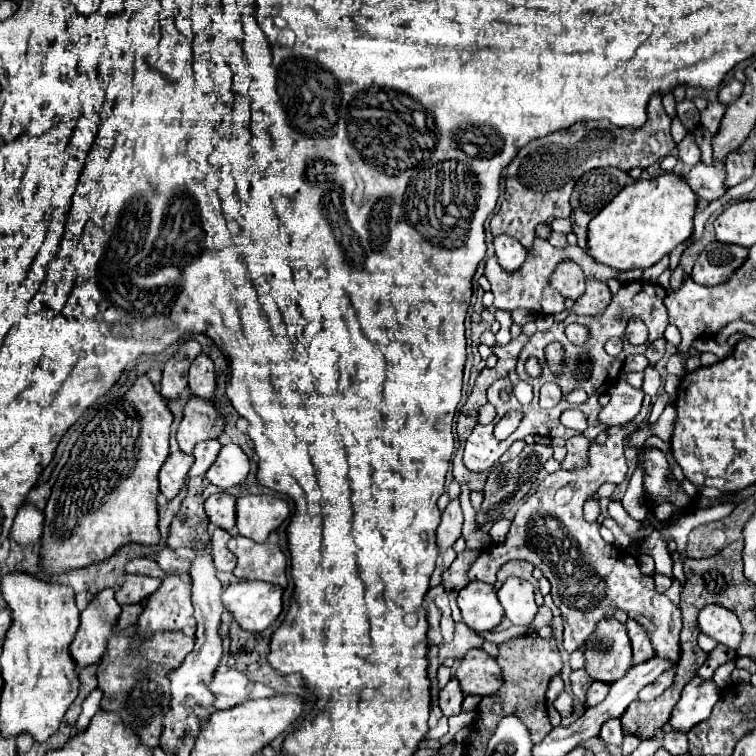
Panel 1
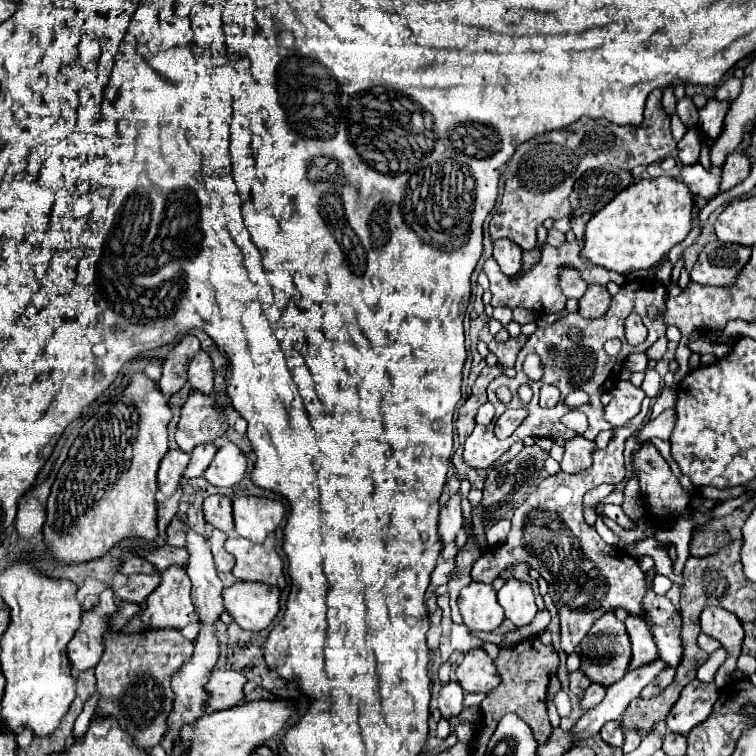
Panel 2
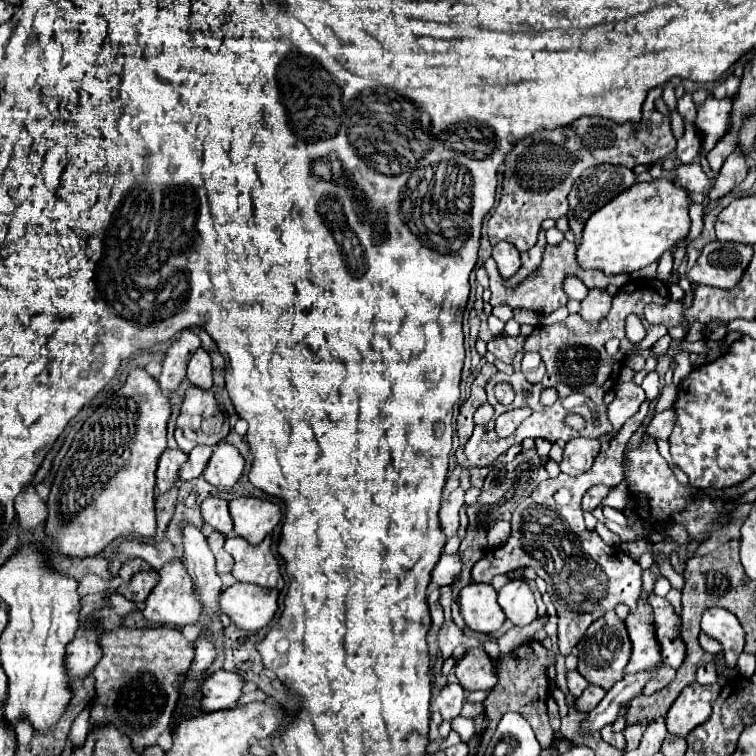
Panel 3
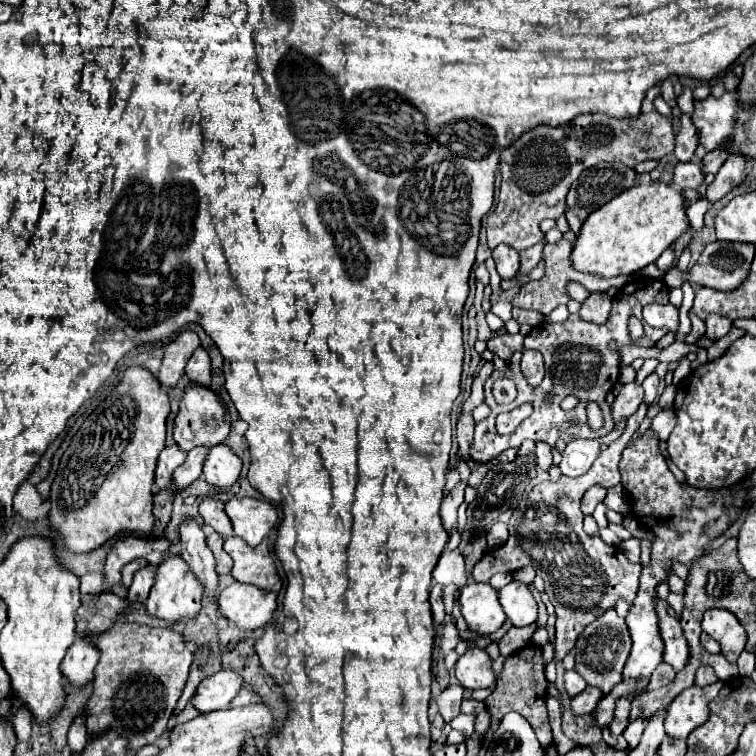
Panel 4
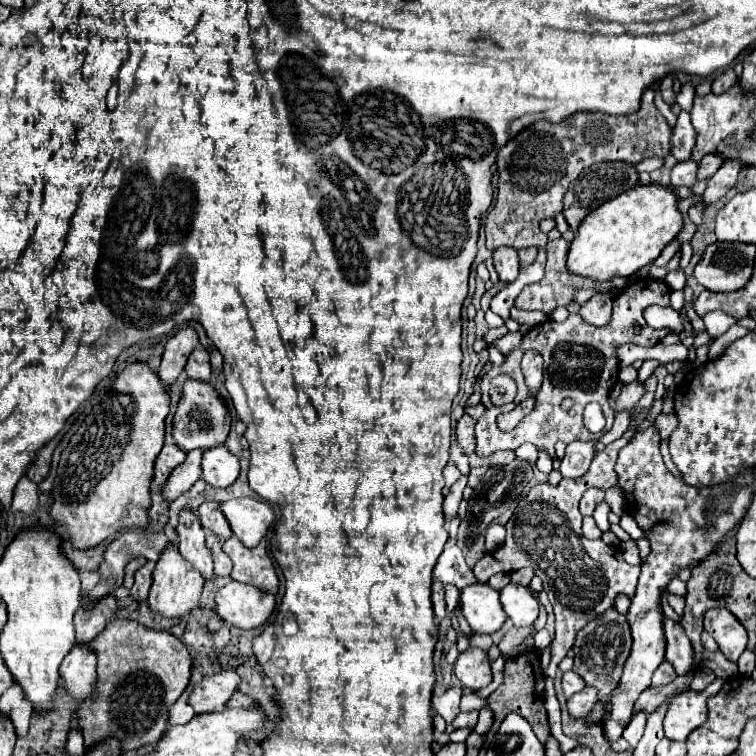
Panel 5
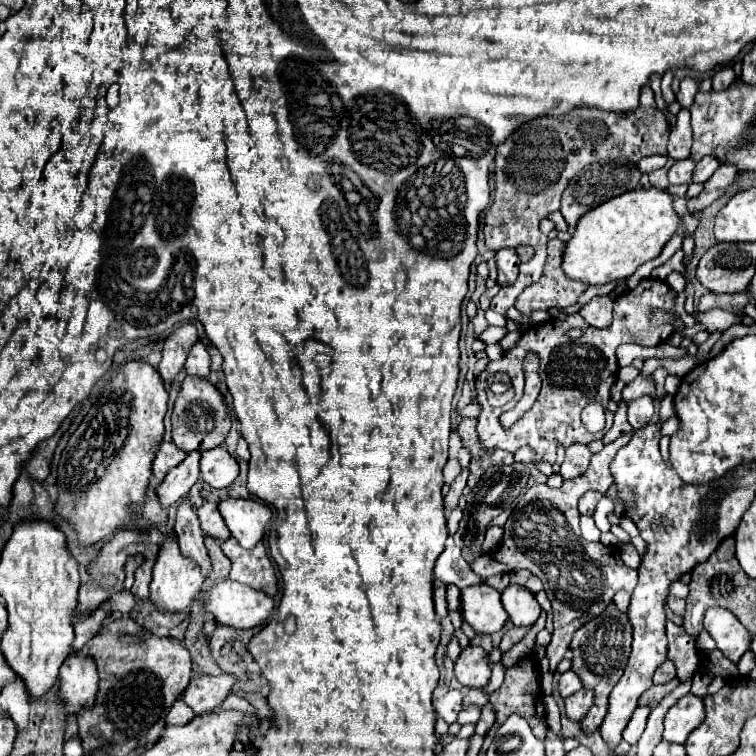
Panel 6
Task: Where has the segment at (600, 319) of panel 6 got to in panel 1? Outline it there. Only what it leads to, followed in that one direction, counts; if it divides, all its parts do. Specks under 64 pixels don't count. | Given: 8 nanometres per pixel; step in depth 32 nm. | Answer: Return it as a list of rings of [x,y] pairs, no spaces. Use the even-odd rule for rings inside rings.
[[[588,280],[584,296],[576,300],[572,312],[582,314],[582,316],[600,316],[606,310],[606,306],[610,304],[610,298],[612,298],[612,294],[606,284]]]

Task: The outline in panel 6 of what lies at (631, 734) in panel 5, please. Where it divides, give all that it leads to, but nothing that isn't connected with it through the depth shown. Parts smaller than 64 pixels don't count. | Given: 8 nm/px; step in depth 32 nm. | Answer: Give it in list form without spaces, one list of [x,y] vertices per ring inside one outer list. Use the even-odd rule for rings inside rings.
[[[638,706],[638,708],[636,708],[636,712],[632,714],[628,726],[624,728],[624,740],[626,740],[628,744],[634,746],[634,744],[640,740],[648,716],[650,716],[650,706]]]

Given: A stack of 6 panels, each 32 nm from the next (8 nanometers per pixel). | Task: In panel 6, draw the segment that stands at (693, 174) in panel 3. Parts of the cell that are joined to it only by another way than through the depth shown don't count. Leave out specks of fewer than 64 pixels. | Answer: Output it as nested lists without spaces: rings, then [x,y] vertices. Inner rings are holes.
[[[686,158],[686,160],[676,160],[672,164],[672,168],[668,170],[668,180],[670,184],[690,184],[692,182],[692,168],[694,168],[694,160]]]

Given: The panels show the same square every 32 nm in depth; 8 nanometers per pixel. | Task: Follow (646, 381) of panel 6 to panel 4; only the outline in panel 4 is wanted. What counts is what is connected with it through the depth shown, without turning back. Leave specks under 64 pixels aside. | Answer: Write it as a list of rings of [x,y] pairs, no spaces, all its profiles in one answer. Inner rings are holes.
[[[636,382],[622,384],[620,394],[616,396],[616,400],[612,404],[612,418],[620,420],[620,418],[632,416],[638,410],[642,398],[644,398],[644,390],[640,384],[636,384]]]

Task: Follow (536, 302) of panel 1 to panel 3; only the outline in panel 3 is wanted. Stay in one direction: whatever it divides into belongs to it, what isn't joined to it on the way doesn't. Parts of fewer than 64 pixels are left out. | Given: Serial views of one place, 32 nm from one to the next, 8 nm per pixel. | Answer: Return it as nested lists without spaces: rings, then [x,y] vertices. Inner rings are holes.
[[[562,240],[558,246],[546,246],[544,250],[544,258],[542,258],[542,266],[538,268],[538,274],[536,276],[528,276],[524,282],[520,282],[514,290],[508,290],[504,288],[504,278],[500,276],[498,268],[496,268],[496,262],[493,258],[488,258],[484,262],[488,274],[490,274],[490,290],[492,290],[492,298],[490,298],[490,304],[496,306],[496,304],[510,304],[512,308],[526,308],[526,310],[534,310],[534,312],[540,312],[540,314],[550,314],[554,312],[556,308],[564,306],[568,302],[568,296],[564,294],[562,290],[562,282],[566,280],[566,276],[576,276],[578,280],[582,280],[590,290],[592,288],[602,288],[606,290],[610,284],[622,288],[630,276],[600,276],[599,270],[582,270],[576,268],[576,262],[574,262],[574,252],[576,252],[576,244],[568,242],[568,240]]]

